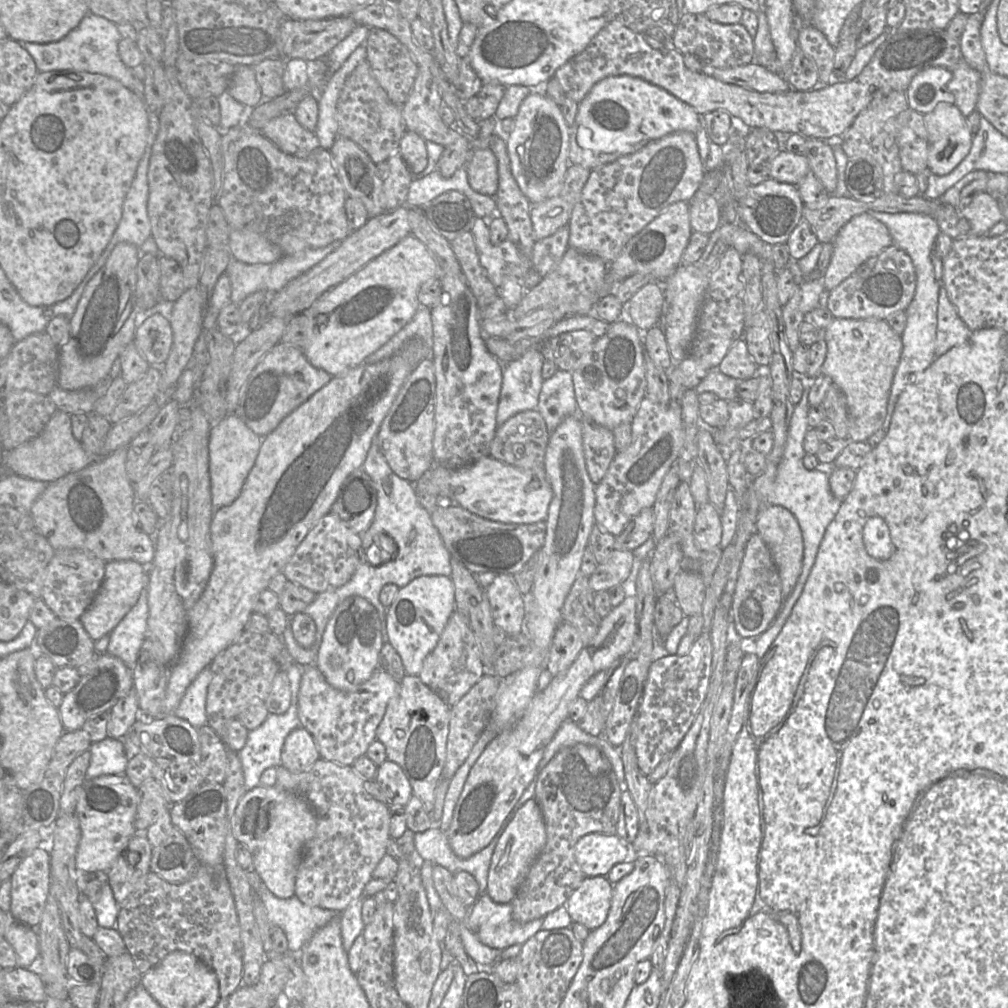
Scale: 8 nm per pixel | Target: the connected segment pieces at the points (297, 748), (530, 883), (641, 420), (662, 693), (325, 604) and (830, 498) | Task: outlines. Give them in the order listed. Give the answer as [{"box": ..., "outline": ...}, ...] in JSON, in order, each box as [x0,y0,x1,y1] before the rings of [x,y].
[{"box":[281,726,321,773],"outline":[[[302,726],[286,737],[281,751],[281,766],[293,773],[310,769],[321,758],[313,736]]]},{"box":[510,743,622,922],"outline":[[[578,743],[563,747],[543,768],[538,775],[534,798],[544,819],[547,840],[510,902],[516,922],[544,918],[566,904],[586,877],[575,859],[575,844],[588,833],[616,833],[622,790],[611,763],[595,746]]]},{"box":[595,397,685,536],"outline":[[[644,397],[632,420],[632,439],[623,451],[616,452],[603,479],[595,485],[595,522],[614,536],[619,535],[625,525],[643,509],[652,508],[663,478],[679,457],[685,440],[681,409],[661,406]]]},{"box":[631,632,711,776],"outline":[[[702,632],[687,654],[670,654],[652,661],[638,710],[631,723],[631,743],[638,766],[645,776],[654,771],[665,755],[674,752],[694,722],[708,691],[711,663],[709,632]]]},{"box":[282,434,452,666],"outline":[[[377,434],[372,440],[361,468],[371,478],[377,496],[377,506],[373,522],[364,533],[358,534],[362,539],[362,548],[369,548],[374,543],[374,537],[376,535],[386,534],[391,537],[397,545],[397,555],[379,567],[369,564],[366,558],[366,562],[359,564],[355,573],[346,584],[316,594],[313,602],[303,611],[303,613],[309,615],[316,624],[316,639],[311,647],[304,648],[296,642],[292,633],[290,618],[282,635],[282,640],[291,659],[303,666],[315,664],[326,625],[335,608],[347,597],[354,595],[361,596],[376,608],[381,622],[382,642],[383,644],[387,644],[389,643],[386,622],[387,608],[385,608],[379,600],[381,589],[389,583],[393,583],[401,588],[420,576],[444,575],[450,577],[452,573],[451,555],[446,549],[438,530],[434,526],[430,514],[420,505],[414,484],[400,478],[391,470],[380,451]]]},{"box":[755,370,842,658],"outline":[[[795,370],[792,372],[792,377],[801,381],[804,388],[803,395],[800,402],[795,405],[792,418],[790,420],[783,458],[777,468],[774,490],[769,494],[767,501],[769,505],[778,505],[788,509],[797,519],[802,532],[804,557],[802,562],[802,571],[793,591],[784,600],[782,607],[772,624],[755,640],[755,654],[759,658],[761,658],[766,653],[767,649],[775,640],[783,628],[787,618],[789,617],[793,606],[800,597],[812,566],[815,562],[818,548],[823,539],[826,528],[836,516],[842,502],[832,494],[829,486],[828,474],[819,470],[807,470],[804,467],[803,458],[806,453],[803,447],[803,441],[806,432],[809,430],[807,421],[807,415],[810,406],[808,402],[808,394],[816,378],[809,377],[806,374],[797,372]]]}]

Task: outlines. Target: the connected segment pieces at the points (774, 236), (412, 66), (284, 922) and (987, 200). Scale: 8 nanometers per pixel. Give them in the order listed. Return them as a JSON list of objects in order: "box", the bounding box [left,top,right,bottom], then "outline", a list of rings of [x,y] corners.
[{"box":[736,179,804,245],"outline":[[[768,179],[758,185],[749,185],[747,192],[736,205],[739,222],[764,242],[775,245],[787,243],[790,234],[803,221],[804,203],[796,185]]]},{"box":[365,27,418,107],"outline":[[[376,27],[370,28],[368,37],[365,40],[365,47],[367,61],[373,76],[385,90],[389,99],[394,104],[402,107],[411,93],[418,73],[418,65],[412,54],[394,35]]]},{"box":[258,883,339,954],"outline":[[[263,883],[258,895],[271,926],[280,927],[286,934],[289,952],[299,954],[317,930],[325,926],[339,912],[303,904],[297,896],[282,899],[276,897]]]},{"box":[960,192,1005,236],"outline":[[[986,192],[977,195],[965,209],[960,211],[960,215],[969,221],[972,234],[977,236],[986,235],[1005,219],[999,202]]]}]

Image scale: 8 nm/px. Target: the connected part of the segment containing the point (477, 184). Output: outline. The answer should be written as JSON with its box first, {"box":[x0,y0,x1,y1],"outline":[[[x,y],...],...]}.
{"box":[466,148,499,197],"outline":[[[490,148],[472,149],[466,170],[473,190],[495,197],[499,181],[498,162]]]}

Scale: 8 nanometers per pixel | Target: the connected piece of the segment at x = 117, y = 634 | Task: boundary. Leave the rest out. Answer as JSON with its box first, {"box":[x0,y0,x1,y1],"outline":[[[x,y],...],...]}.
{"box":[107,586,148,670],"outline":[[[145,586],[137,603],[110,633],[107,653],[120,658],[132,670],[147,637],[148,590]]]}

